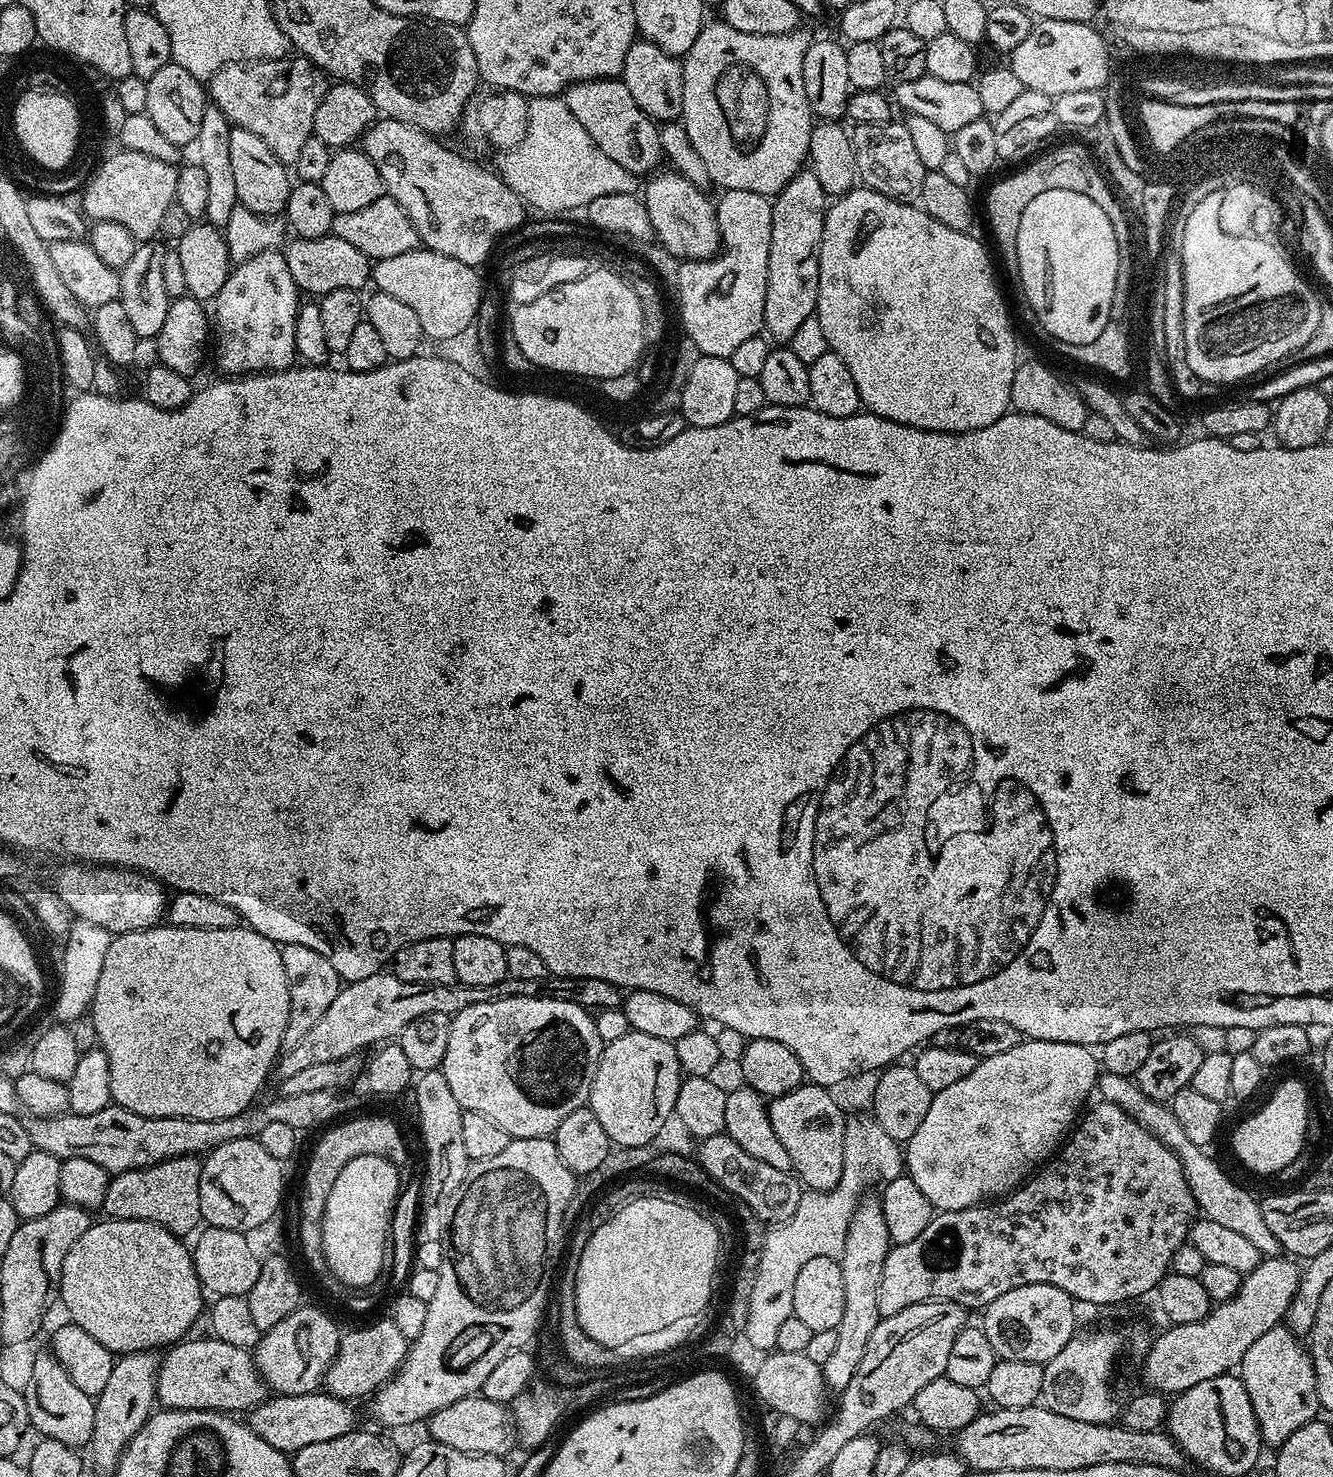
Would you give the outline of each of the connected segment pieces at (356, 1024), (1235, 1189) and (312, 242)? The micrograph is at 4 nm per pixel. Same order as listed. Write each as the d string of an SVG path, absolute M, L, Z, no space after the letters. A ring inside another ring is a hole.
M381 970L370 974L370 978L362 978L358 982L353 984L345 983L340 989L338 998L334 998L334 1002L326 1009L326 1014L322 1014L320 1021L315 1024L314 1027L309 1030L304 1037L298 1042L298 1046L287 1049L279 1057L278 1063L275 1065L274 1072L280 1080L285 1080L286 1078L294 1078L294 1074L298 1074L301 1070L306 1070L306 1066L318 1066L319 1064L329 1064L330 1062L338 1062L339 1060L344 1060L350 1057L353 1057L356 1052L360 1051L362 1048L366 1047L367 1044L372 1044L371 1046L379 1045L381 1042L391 1041L393 1038L399 1037L400 1031L403 1030L406 1026L410 1026L410 1022L414 1022L414 1018L422 1018L422 1014L446 1014L447 1016L453 1017L457 1016L462 1010L466 1010L466 1006L474 1006L478 1002L494 1002L495 1000L501 1000L502 998L554 998L558 1002L574 1002L578 1006L587 1008L589 1010L599 1010L601 1008L618 1008L622 1004L622 989L616 984L611 984L606 982L606 978L574 978L573 976L554 976L549 975L546 978L542 978L538 982L525 982L514 978L513 980L507 979L502 982L498 982L494 986L482 986L481 988L475 988L474 986L465 986L462 983L455 984L415 984L414 982L402 982L402 978L398 978L390 970Z
M1101 1073L1097 1079L1097 1091L1101 1092L1101 1096L1105 1101L1111 1102L1126 1110L1127 1113L1138 1121L1148 1132L1152 1132L1166 1147L1171 1149L1175 1156L1182 1162L1184 1173L1186 1174L1186 1182L1190 1186L1190 1190L1196 1199L1196 1205L1202 1213L1203 1219L1213 1220L1219 1225L1226 1226L1227 1229L1234 1230L1247 1241L1251 1241L1260 1251L1261 1257L1281 1255L1282 1245L1274 1234L1274 1230L1270 1230L1266 1226L1266 1218L1262 1218L1262 1210L1260 1209L1260 1200L1252 1197L1242 1185L1236 1180L1231 1180L1224 1173L1224 1168L1218 1161L1208 1156L1209 1153L1205 1149L1195 1146L1194 1142L1190 1142L1190 1138L1182 1131L1182 1126L1178 1120L1174 1118L1171 1109L1161 1101L1147 1098L1146 1094L1141 1092L1135 1081L1129 1077L1122 1075L1110 1075Z
M331 234L322 238L310 238L302 240L299 238L291 241L289 248L283 249L286 258L286 266L290 266L290 274L294 278L296 287L301 293L310 295L312 298L319 298L330 294L330 290L354 290L360 292L363 284L369 283L372 275L372 264L368 256L362 254L350 242Z

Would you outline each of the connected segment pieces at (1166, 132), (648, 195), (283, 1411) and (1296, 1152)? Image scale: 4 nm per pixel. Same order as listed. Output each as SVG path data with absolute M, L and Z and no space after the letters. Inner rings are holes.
M1155 98L1145 99L1145 104L1140 108L1140 124L1148 135L1147 143L1155 148L1172 148L1177 141L1184 139L1195 132L1211 129L1219 120L1233 119L1232 112L1236 112L1235 119L1240 122L1267 122L1281 124L1291 129L1296 120L1297 102L1238 102L1235 106L1230 102L1214 102L1210 106L1174 106L1165 100Z
M660 170L647 181L644 192L642 188L642 199L646 206L646 214L650 214L650 226L654 226L654 237L672 256L677 256L677 261L686 260L709 260L720 251L720 231L716 221L716 206L710 199L705 189L694 186L686 177L681 176L675 170Z
M324 1390L297 1396L276 1394L255 1408L251 1413L250 1424L256 1429L258 1438L270 1442L274 1450L291 1454L302 1450L302 1446L311 1446L314 1442L326 1442L329 1438L338 1438L353 1431L352 1408L353 1405L349 1401L330 1396Z
M1284 1080L1268 1096L1257 1112L1252 1112L1232 1132L1232 1152L1252 1172L1268 1176L1290 1166L1306 1148L1308 1088L1300 1080Z

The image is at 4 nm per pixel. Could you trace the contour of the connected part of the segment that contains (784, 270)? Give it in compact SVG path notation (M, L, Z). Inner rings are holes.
M810 170L800 171L772 200L770 258L763 320L767 335L777 343L789 343L806 318L815 315L825 211L824 191Z

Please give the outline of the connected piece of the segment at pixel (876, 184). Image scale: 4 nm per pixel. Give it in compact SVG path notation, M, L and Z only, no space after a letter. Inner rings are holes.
M907 123L891 124L858 124L851 129L852 149L856 155L858 180L861 185L878 194L886 194L886 198L900 200L904 204L919 201L922 182L926 173L922 158L910 139Z

